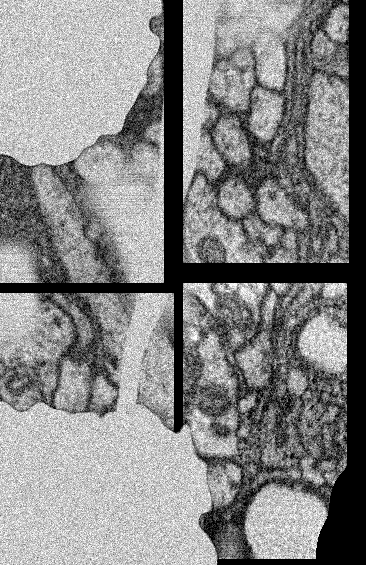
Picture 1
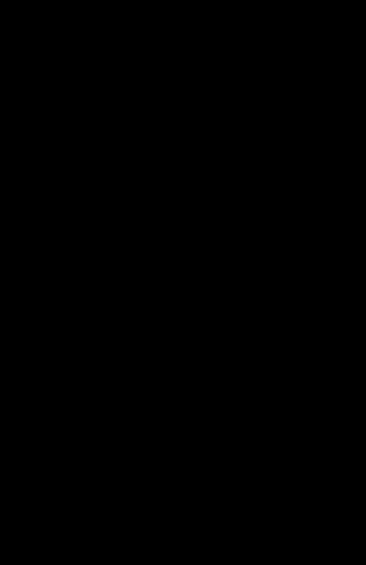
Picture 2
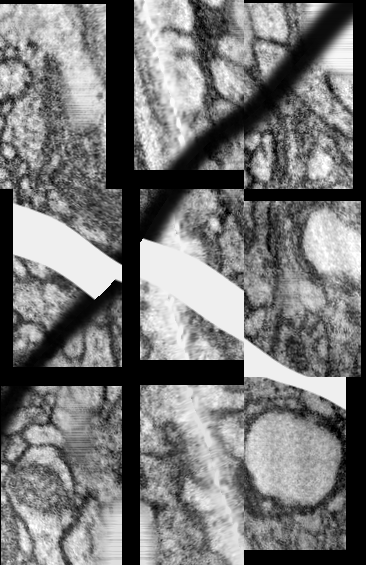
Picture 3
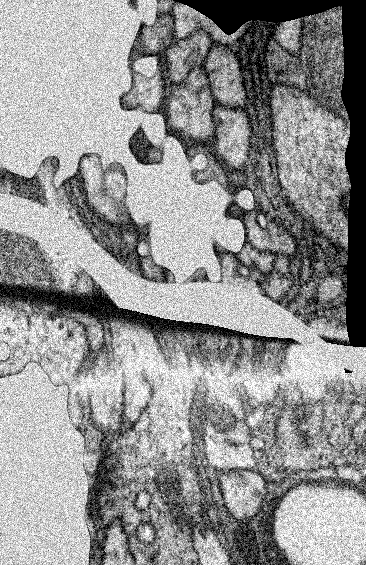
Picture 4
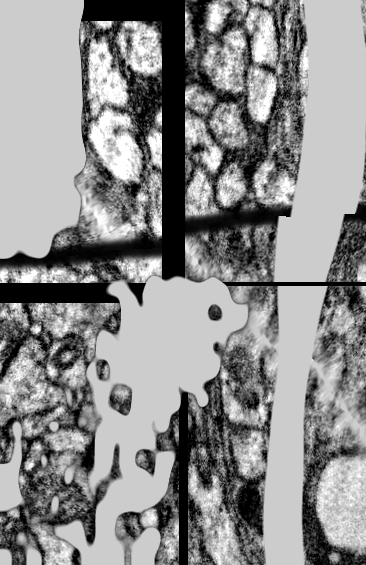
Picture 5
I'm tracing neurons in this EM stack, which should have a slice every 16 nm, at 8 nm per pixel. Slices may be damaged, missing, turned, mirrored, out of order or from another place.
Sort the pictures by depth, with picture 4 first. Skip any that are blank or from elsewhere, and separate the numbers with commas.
4, 1, 3, 5

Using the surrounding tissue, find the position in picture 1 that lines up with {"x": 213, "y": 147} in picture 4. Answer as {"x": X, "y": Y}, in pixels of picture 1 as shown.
{"x": 245, "y": 121}

